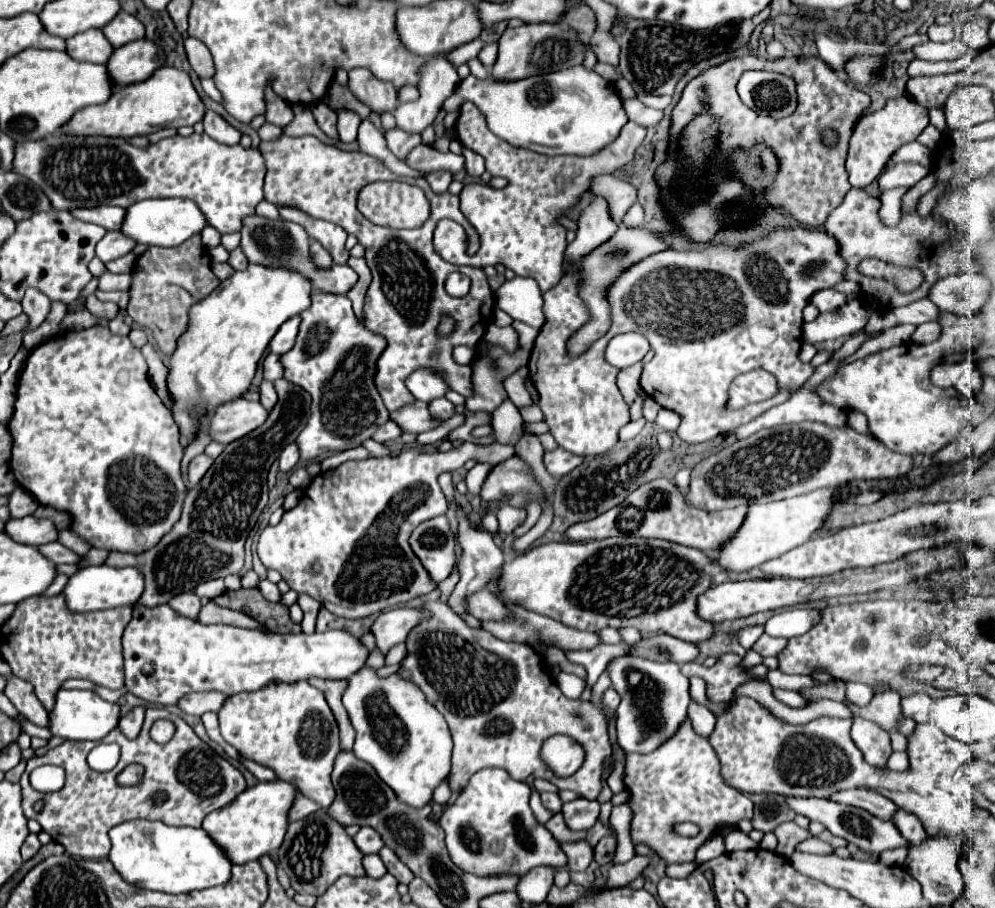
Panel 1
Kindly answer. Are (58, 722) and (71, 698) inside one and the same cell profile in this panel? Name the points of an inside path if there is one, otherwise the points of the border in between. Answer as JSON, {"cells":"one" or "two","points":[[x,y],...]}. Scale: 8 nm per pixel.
{"cells":"one","points":[[62,707]]}

